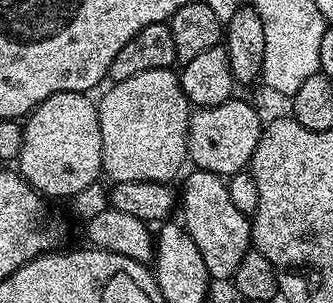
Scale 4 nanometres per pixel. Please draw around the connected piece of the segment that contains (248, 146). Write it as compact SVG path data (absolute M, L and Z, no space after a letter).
M232 97L227 100L227 102L217 105L216 107L201 107L191 112L191 120L189 121L189 133L187 134L187 154L189 156L190 162L194 164L196 168L200 171L208 171L214 175L222 175L224 177L230 177L235 175L237 172L244 170L250 164L251 158L253 157L253 149L257 149L257 141L261 137L265 123L264 120L259 120L259 115L246 103L245 100L239 99L240 97Z

